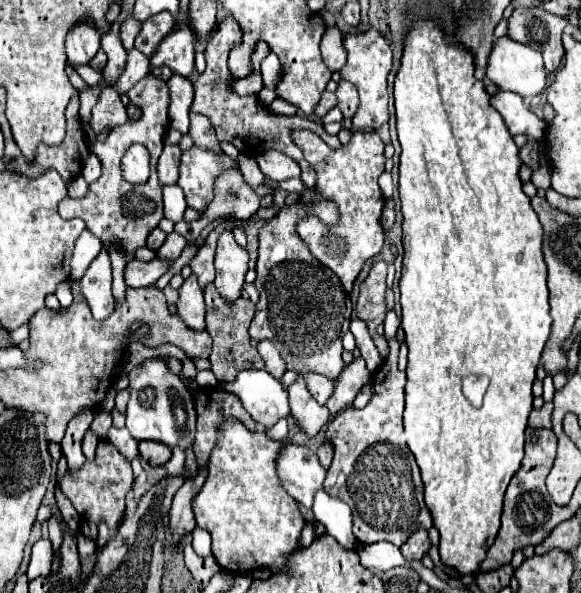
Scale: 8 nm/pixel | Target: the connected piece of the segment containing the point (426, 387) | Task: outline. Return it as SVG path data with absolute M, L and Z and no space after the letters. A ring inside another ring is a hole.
M408 16L408 30L404 36L404 52L400 60L400 70L394 80L394 106L396 106L396 130L402 146L400 154L400 200L404 214L404 268L400 278L400 304L402 304L402 330L406 332L408 344L408 368L406 368L406 410L404 410L404 430L406 442L422 472L426 504L432 512L434 526L440 530L440 556L446 566L454 566L460 574L474 574L480 562L486 556L486 550L494 544L494 538L500 530L500 514L502 500L508 488L510 478L520 468L524 456L524 430L526 420L532 410L532 384L536 380L536 368L540 364L542 350L550 336L550 304L548 304L548 288L546 288L546 264L542 260L542 226L538 222L536 212L530 206L530 198L522 192L520 182L520 158L518 146L514 144L510 132L502 116L490 106L490 94L482 80L476 78L474 54L466 50L460 42L450 42L448 34L436 24L434 18L418 18ZM470 374L488 376L490 384L484 396L484 404L474 408L462 394L462 380Z

